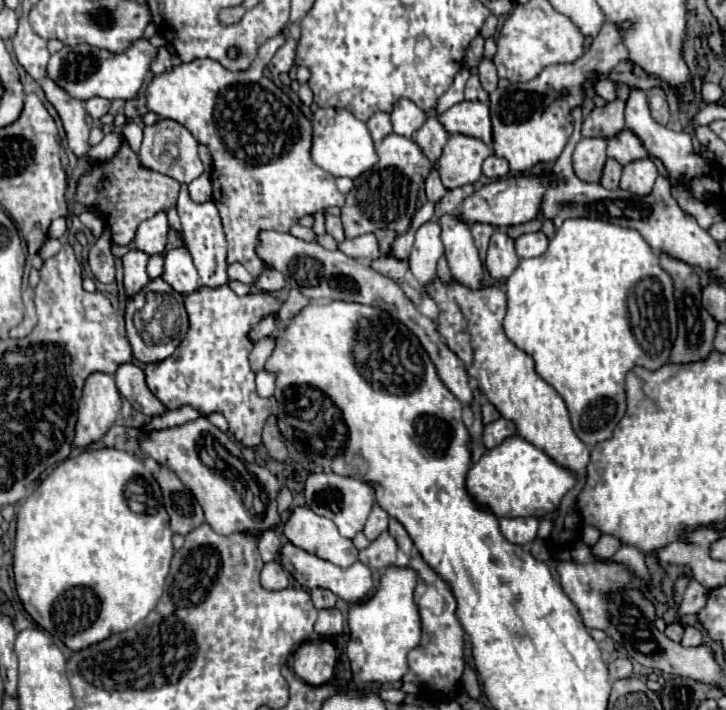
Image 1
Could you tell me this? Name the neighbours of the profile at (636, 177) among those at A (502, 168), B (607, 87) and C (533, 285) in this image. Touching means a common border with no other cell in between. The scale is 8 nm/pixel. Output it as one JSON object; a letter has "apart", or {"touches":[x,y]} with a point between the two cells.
{"A":"apart","B":"apart","C":"apart"}

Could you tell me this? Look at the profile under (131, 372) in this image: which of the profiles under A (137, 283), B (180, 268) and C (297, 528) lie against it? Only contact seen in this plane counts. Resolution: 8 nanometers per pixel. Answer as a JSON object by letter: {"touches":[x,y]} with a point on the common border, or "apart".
{"A":"apart","B":"apart","C":"apart"}

